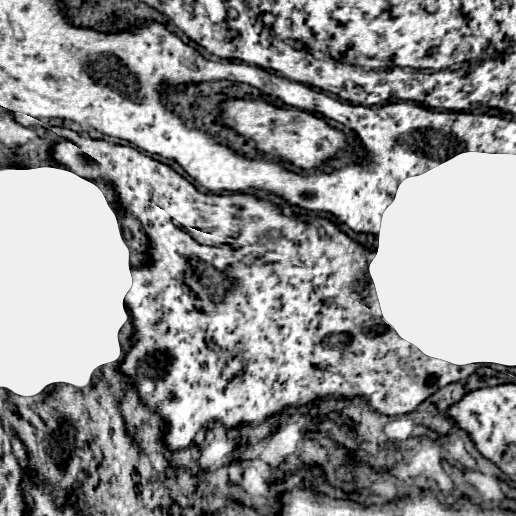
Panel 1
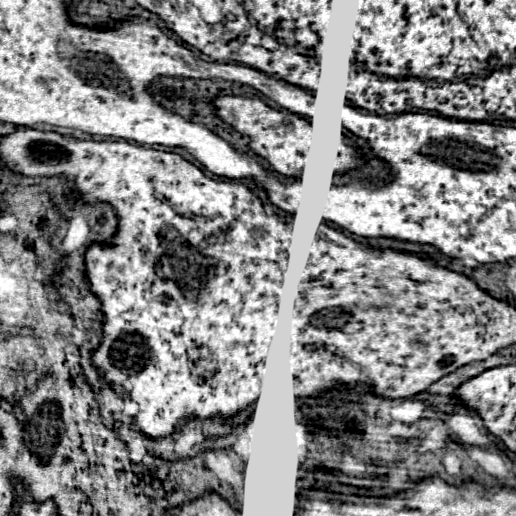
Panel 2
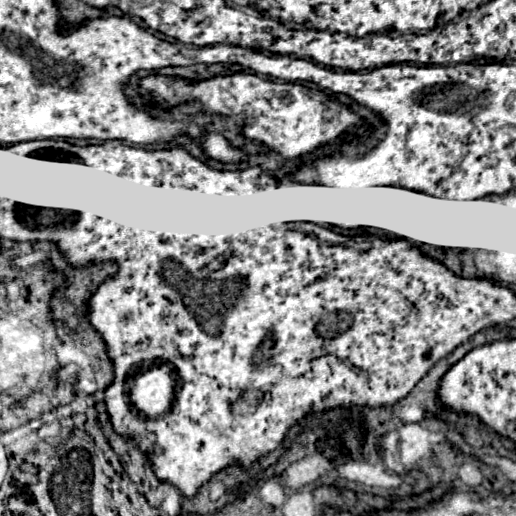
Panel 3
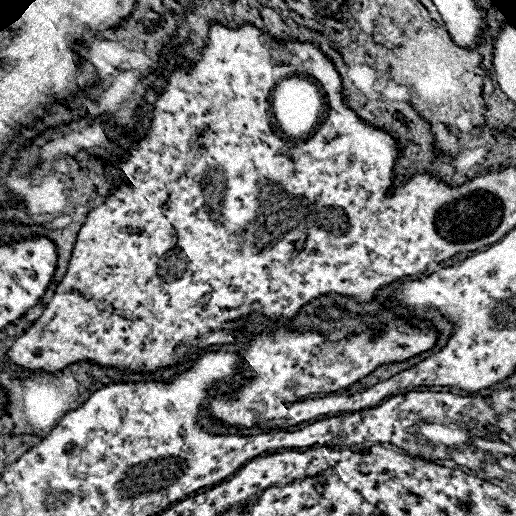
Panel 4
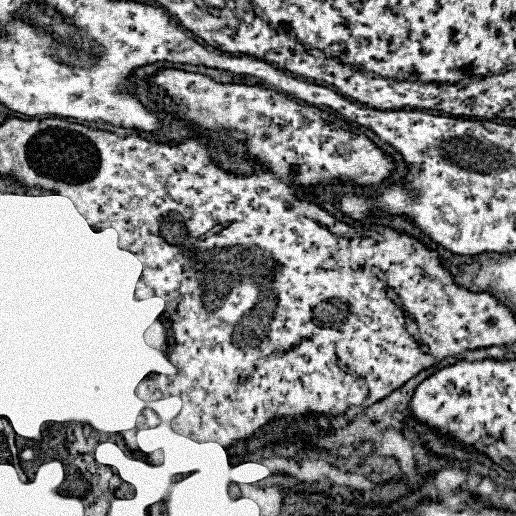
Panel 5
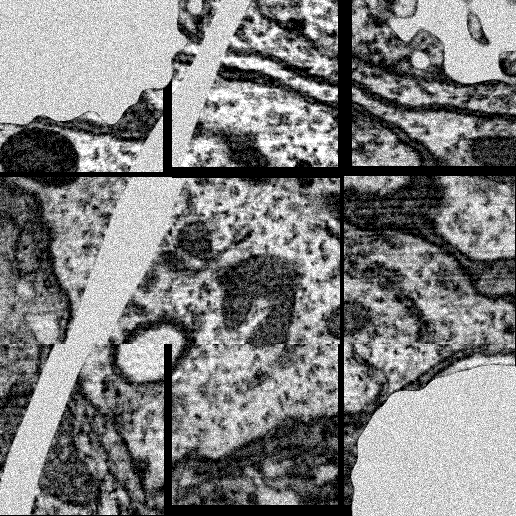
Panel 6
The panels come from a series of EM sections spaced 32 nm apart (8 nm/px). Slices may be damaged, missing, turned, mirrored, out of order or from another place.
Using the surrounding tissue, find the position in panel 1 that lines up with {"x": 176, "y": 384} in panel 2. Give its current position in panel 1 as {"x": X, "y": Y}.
{"x": 201, "y": 395}

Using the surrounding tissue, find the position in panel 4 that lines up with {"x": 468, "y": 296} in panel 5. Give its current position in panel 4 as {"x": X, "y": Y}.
{"x": 72, "y": 360}

